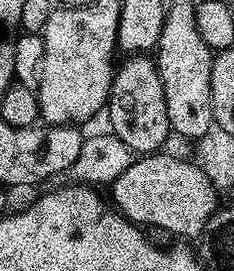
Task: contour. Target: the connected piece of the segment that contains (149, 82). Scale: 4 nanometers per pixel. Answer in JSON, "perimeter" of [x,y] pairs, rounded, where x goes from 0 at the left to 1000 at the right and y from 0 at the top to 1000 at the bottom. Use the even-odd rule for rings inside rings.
{"perimeter":[[[637,196],[564,199],[517,218],[487,266],[444,421],[470,432],[466,476],[530,517],[577,572],[671,568],[705,542],[692,535],[735,509],[718,384],[701,384],[701,310],[684,295],[671,225]]]}

